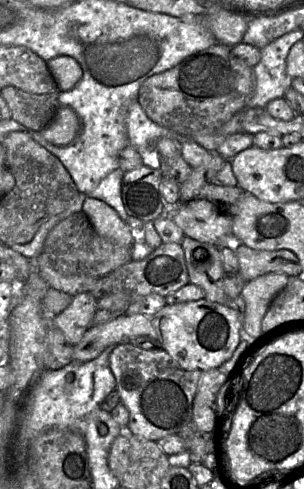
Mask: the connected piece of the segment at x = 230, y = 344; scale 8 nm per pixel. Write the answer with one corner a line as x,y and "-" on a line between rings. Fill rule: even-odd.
201,299
192,302
166,305
154,314
122,314
116,318
102,323
92,324
84,333
81,340
73,345
73,361
87,362
96,358
107,347
125,342
135,336
147,336
158,342
158,347
167,352
170,357
184,370
206,371
219,368
228,361
241,341
240,321
234,310
225,304
210,302

